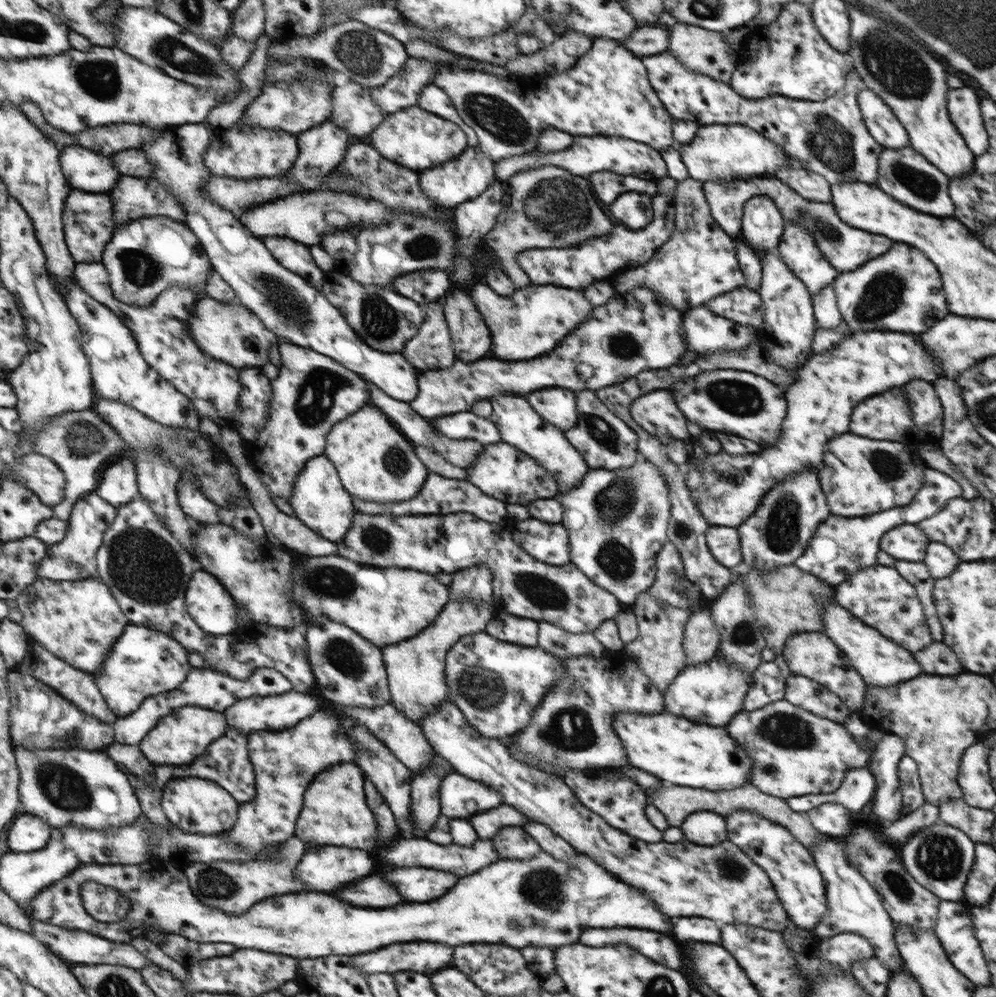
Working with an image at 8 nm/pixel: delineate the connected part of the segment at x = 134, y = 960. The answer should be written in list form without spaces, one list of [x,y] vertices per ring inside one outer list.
[[[40,920],[34,921],[34,930],[36,938],[40,939],[48,949],[54,951],[60,958],[74,964],[111,964],[117,966],[126,966],[139,969],[140,971],[150,968],[151,962],[140,950],[136,950],[132,944],[112,942],[102,936],[82,932],[82,930],[68,930],[68,928],[56,926],[56,924],[46,924]]]

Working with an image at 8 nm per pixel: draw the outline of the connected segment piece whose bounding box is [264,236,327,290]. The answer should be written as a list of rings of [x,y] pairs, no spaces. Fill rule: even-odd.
[[[267,236],[264,241],[286,268],[294,270],[300,276],[308,276],[308,280],[312,280],[311,283],[316,288],[323,290],[327,272],[316,264],[309,245],[279,236]]]

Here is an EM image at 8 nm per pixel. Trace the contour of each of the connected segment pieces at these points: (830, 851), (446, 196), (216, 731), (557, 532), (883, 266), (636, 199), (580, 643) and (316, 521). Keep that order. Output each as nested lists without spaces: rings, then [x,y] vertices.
[[[821,834],[819,842],[808,850],[812,852],[812,856],[816,856],[816,860],[820,860],[820,868],[824,868],[828,884],[832,884],[832,888],[827,888],[828,896],[832,896],[832,916],[828,916],[824,924],[816,925],[812,931],[814,935],[821,939],[831,938],[844,932],[858,934],[871,942],[875,957],[891,974],[900,971],[903,958],[899,952],[898,939],[895,937],[894,921],[886,906],[882,906],[883,899],[880,892],[847,859],[846,844],[838,842],[838,837]]]
[[[467,147],[456,159],[448,160],[441,166],[432,167],[430,170],[419,172],[419,184],[423,193],[436,200],[438,206],[458,207],[467,200],[476,199],[483,194],[493,182],[495,182],[495,162],[479,147]]]
[[[186,707],[178,712],[165,716],[154,727],[154,730],[141,742],[145,755],[156,765],[192,764],[200,755],[205,753],[210,744],[226,736],[231,727],[228,717],[216,710]]]
[[[532,517],[517,521],[512,538],[535,560],[552,566],[571,563],[571,539],[561,522],[546,524]]]
[[[894,242],[888,252],[855,271],[840,272],[833,287],[843,323],[851,333],[892,331],[918,335],[950,313],[938,266],[909,244]]]
[[[623,193],[608,207],[618,224],[632,230],[648,226],[654,218],[654,199],[646,193]]]
[[[544,621],[539,622],[537,646],[559,658],[588,655],[600,658],[607,653],[593,632],[574,634]]]
[[[326,455],[310,461],[307,468],[300,473],[299,482],[289,503],[298,518],[322,536],[337,543],[343,541],[351,531],[358,513],[354,504],[354,496],[344,487],[339,468]]]

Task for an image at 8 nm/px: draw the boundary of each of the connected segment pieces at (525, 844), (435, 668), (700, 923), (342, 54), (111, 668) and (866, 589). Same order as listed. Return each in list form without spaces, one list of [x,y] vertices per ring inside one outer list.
[[[522,827],[501,828],[492,838],[500,859],[524,860],[542,852],[538,841]]]
[[[455,598],[447,602],[434,623],[429,624],[424,631],[420,631],[410,639],[404,639],[396,644],[388,644],[382,648],[384,661],[390,680],[391,704],[400,709],[412,722],[419,724],[428,713],[436,711],[445,700],[448,700],[449,688],[446,679],[447,652],[453,644],[462,639],[463,636],[475,632],[482,632],[487,627],[488,621],[494,616],[493,603],[477,602],[474,604],[471,598]]]
[[[690,916],[680,917],[675,920],[672,928],[672,936],[678,942],[702,942],[720,945],[719,923],[706,918]]]
[[[350,19],[316,35],[273,43],[268,48],[268,56],[270,56],[270,60],[274,59],[275,61],[291,61],[297,58],[324,61],[332,70],[343,72],[356,84],[369,90],[383,87],[393,76],[403,70],[410,57],[406,53],[403,43],[403,41],[396,40],[396,37],[390,33],[370,28],[358,20]]]
[[[130,624],[100,672],[96,673],[100,690],[112,711],[119,717],[134,715],[145,702],[155,696],[175,691],[183,686],[194,669],[190,652],[176,637],[158,627]]]
[[[876,565],[872,568],[864,568],[856,572],[851,579],[834,587],[834,598],[845,609],[859,617],[864,624],[878,629],[880,633],[895,641],[902,648],[915,653],[922,651],[934,641],[916,589],[906,578],[900,576],[894,567]]]

